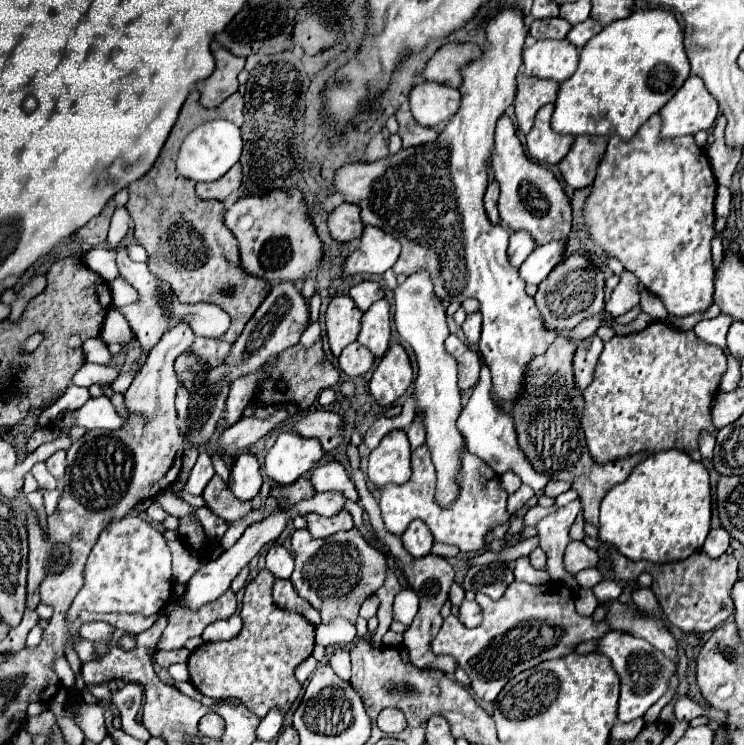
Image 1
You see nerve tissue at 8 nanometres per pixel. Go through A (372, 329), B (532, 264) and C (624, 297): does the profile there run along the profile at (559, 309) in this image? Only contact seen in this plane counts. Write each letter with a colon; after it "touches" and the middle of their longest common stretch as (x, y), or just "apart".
A: apart
B: touches (550, 272)
C: touches (607, 311)

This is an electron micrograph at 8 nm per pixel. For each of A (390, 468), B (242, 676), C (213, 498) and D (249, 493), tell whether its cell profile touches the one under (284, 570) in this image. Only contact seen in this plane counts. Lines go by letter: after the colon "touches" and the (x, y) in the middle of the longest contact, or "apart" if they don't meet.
A: apart
B: touches (271, 572)
C: apart
D: apart

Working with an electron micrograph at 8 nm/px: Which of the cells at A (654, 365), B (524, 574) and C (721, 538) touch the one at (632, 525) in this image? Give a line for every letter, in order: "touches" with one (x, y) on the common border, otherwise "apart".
A: touches (669, 449)
B: apart
C: touches (705, 539)

